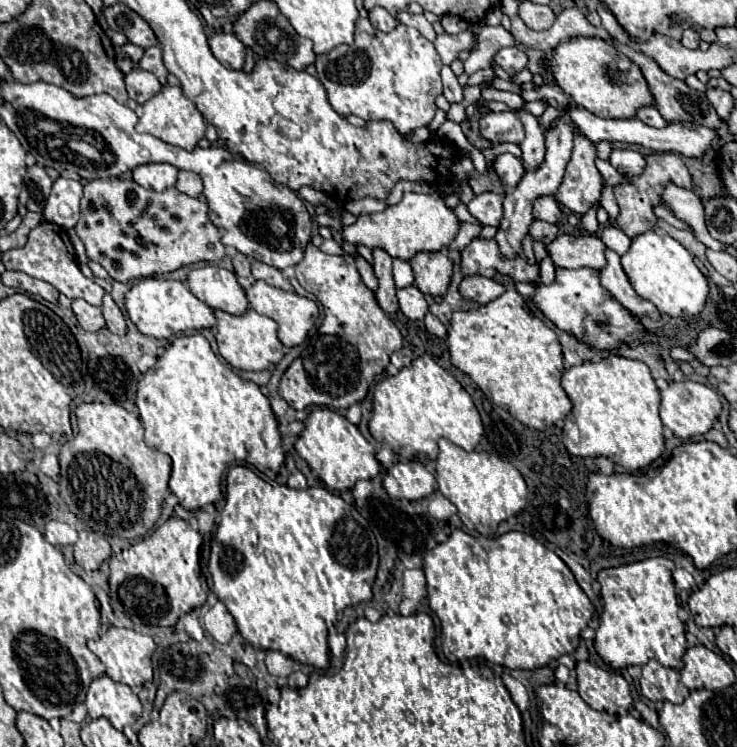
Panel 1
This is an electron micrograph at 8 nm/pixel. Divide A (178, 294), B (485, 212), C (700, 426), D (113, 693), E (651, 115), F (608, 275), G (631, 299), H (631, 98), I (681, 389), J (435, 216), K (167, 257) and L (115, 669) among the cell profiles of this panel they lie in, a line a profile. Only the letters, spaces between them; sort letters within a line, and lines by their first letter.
A
B
C I
D
E
F G
H
J
K
L

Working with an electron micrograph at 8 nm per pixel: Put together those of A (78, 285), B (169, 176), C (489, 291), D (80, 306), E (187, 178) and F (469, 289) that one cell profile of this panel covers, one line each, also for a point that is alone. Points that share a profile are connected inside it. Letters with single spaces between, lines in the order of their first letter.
A
B
C F
D
E

